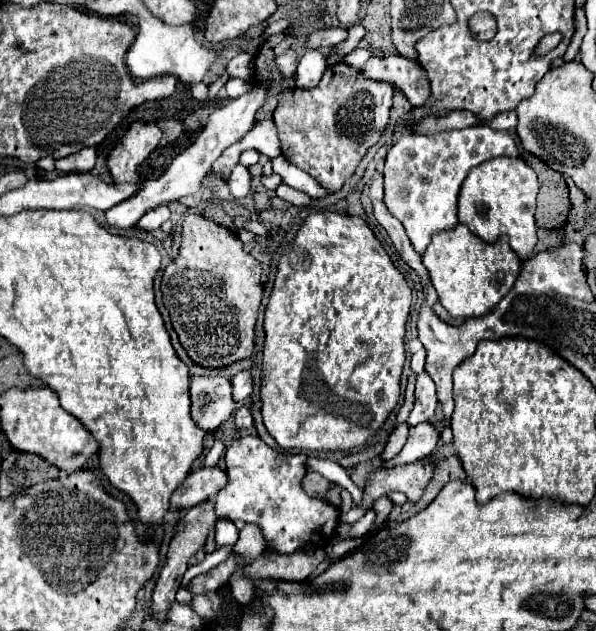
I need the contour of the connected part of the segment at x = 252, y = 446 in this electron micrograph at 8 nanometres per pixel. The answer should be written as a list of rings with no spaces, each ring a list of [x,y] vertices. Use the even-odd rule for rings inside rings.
[[[244,436],[234,440],[226,448],[226,472],[228,472],[228,486],[216,494],[216,514],[218,518],[228,520],[242,520],[242,522],[254,522],[262,528],[266,538],[266,548],[290,554],[300,544],[320,544],[328,540],[338,526],[338,508],[328,506],[324,500],[312,500],[304,486],[302,478],[306,476],[306,454],[282,454],[272,450],[268,444],[264,444],[258,436]]]

